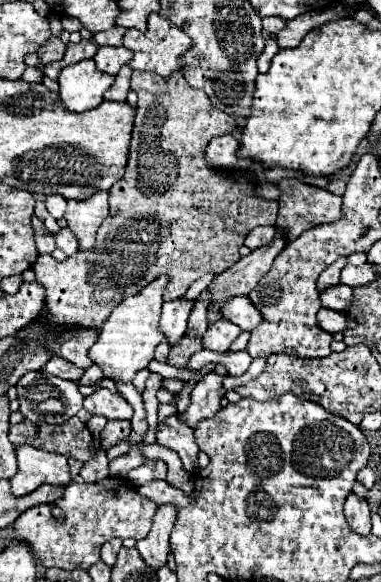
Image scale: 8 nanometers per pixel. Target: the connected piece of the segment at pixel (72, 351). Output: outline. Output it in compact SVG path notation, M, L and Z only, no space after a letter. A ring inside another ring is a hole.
M77 329L73 331L65 331L63 333L63 341L59 343L59 357L71 361L73 365L87 369L93 361L89 359L87 351L89 347L97 341L97 329Z

